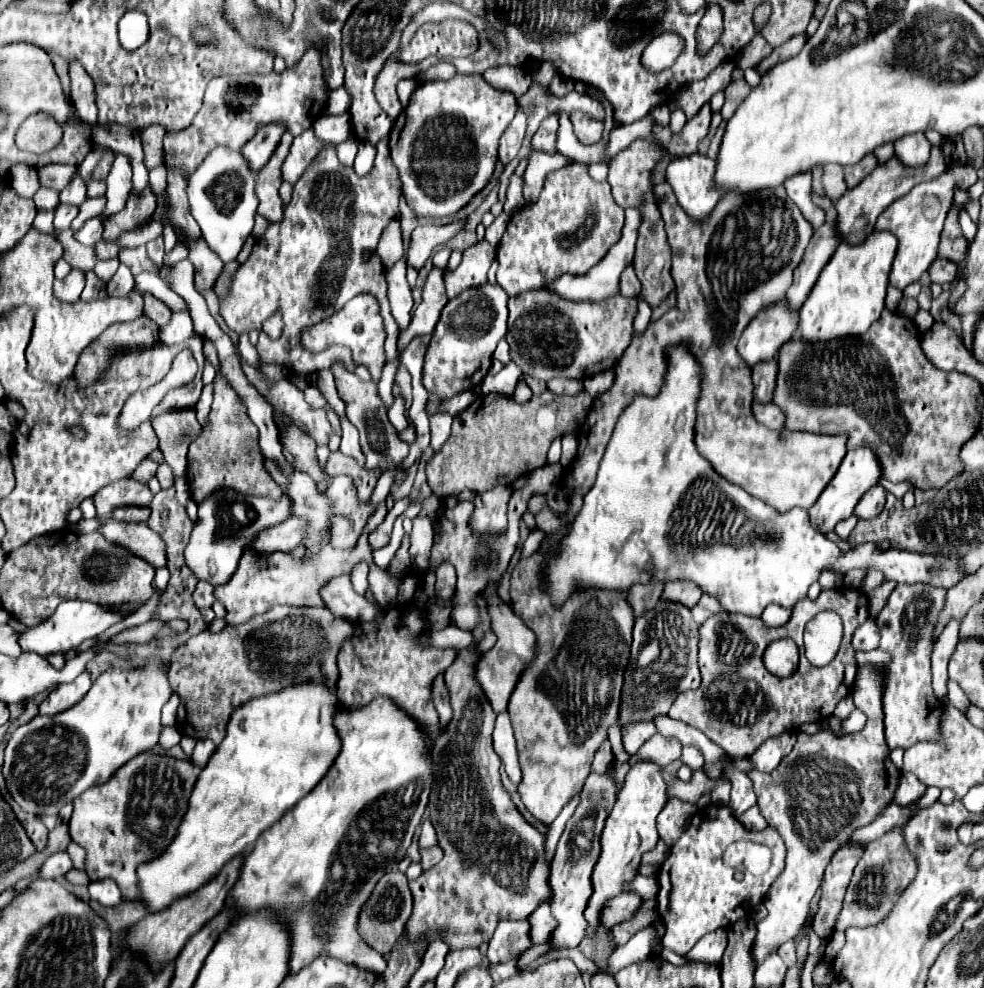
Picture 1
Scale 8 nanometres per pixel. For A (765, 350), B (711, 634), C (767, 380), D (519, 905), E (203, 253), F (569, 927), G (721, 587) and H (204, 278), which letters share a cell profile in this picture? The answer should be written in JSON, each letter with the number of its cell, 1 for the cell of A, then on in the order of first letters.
{"A":1,"B":2,"C":3,"D":4,"E":5,"F":6,"G":7,"H":5}

